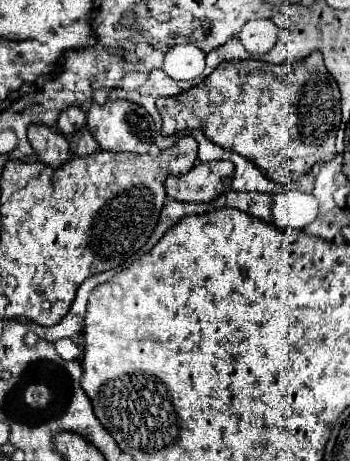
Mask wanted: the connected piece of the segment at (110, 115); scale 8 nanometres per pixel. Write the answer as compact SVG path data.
M115 99L99 105L97 101L91 103L87 111L87 127L97 139L99 147L105 151L129 151L129 153L147 153L151 145L155 143L155 123L151 121L151 115L131 101Z

